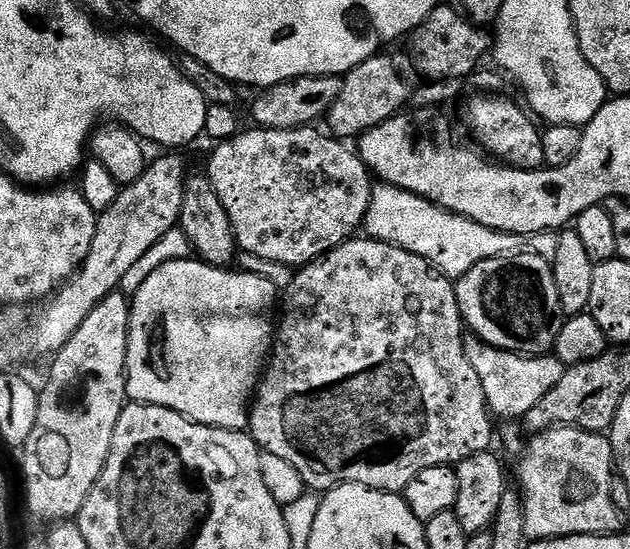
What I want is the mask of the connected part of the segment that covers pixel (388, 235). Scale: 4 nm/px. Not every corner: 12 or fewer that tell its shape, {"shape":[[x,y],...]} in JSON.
{"shape":[[382,182],[363,231],[454,281],[556,234],[492,235],[466,215]]}

